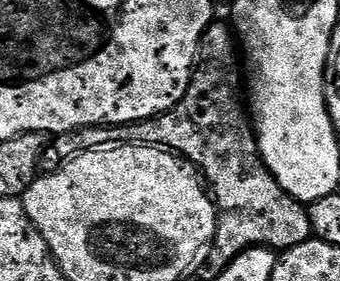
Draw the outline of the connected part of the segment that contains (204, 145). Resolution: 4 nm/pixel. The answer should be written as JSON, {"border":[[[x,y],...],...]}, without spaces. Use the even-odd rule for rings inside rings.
{"border":[[[229,23],[209,24],[201,38],[199,59],[193,78],[189,80],[187,93],[169,111],[161,112],[154,119],[144,119],[142,123],[130,123],[120,127],[82,127],[80,131],[65,131],[55,139],[57,151],[62,155],[60,158],[68,161],[74,155],[82,155],[84,151],[100,151],[110,145],[144,145],[174,152],[188,159],[200,172],[213,202],[217,205],[217,232],[211,247],[222,255],[222,260],[236,259],[250,247],[268,247],[274,253],[284,253],[295,245],[303,245],[313,235],[309,213],[306,204],[282,189],[279,181],[269,172],[265,160],[261,158],[261,147],[257,144],[242,92],[241,95],[237,92],[237,86],[240,83],[242,86],[243,75],[239,70],[239,47],[235,42],[235,31]]]}

